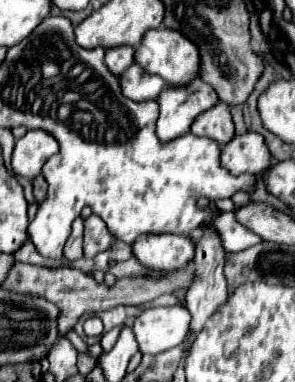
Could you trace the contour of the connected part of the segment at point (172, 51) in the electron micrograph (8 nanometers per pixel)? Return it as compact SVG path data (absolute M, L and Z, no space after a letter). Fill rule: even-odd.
M157 27L145 33L143 43L135 47L135 63L143 67L143 71L149 71L151 75L159 75L165 79L167 85L181 87L193 83L193 79L199 77L199 51L191 39L181 35L179 31L167 29L167 27Z

